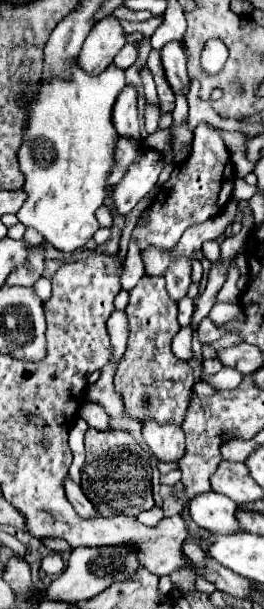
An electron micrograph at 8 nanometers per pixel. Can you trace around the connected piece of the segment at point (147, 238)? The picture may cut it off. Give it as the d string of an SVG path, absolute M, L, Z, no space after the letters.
M198 124L194 130L194 142L192 142L192 154L176 166L176 170L170 174L168 182L160 188L156 194L150 210L148 210L148 224L146 228L136 228L132 236L138 238L140 250L148 248L150 244L170 250L180 240L182 232L198 222L206 222L208 218L216 216L226 202L232 196L234 186L234 166L230 160L230 152L220 138L218 130L214 130L210 124Z

